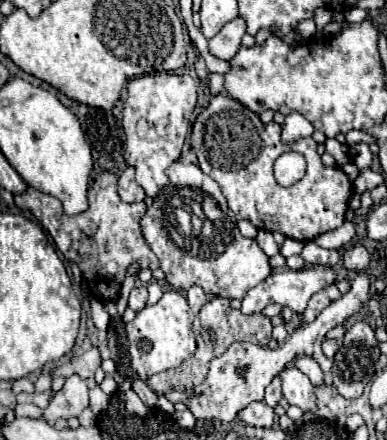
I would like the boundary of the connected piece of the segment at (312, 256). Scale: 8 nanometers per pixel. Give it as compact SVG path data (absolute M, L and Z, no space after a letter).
M306 243L304 249L302 249L302 257L304 257L306 265L328 265L328 267L334 267L340 261L340 253L338 251L322 249L316 243Z

